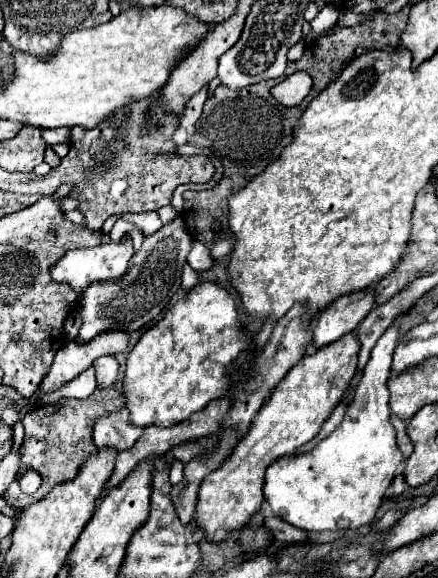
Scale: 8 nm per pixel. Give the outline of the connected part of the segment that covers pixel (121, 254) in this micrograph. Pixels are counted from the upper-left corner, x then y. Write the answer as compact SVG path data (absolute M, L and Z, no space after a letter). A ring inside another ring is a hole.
M119 241L119 243L107 243L107 245L99 245L99 247L73 249L73 251L67 251L63 257L59 257L51 265L51 277L57 283L69 285L69 289L73 289L81 299L81 295L85 293L85 289L93 281L105 281L105 279L123 277L123 273L127 273L127 263L129 263L131 255L133 255L131 241Z

